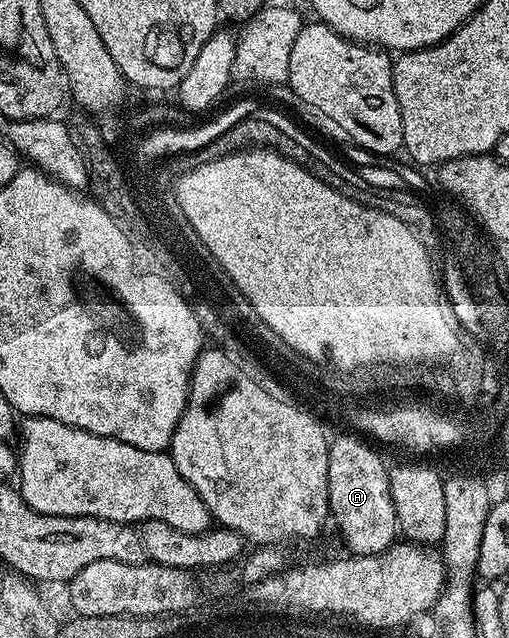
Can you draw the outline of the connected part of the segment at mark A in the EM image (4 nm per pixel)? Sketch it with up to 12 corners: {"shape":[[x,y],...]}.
{"shape":[[359,435],[330,442],[333,525],[350,552],[397,541],[389,465]]}

